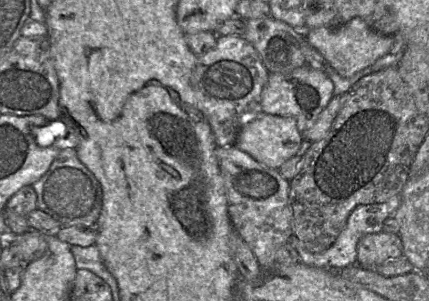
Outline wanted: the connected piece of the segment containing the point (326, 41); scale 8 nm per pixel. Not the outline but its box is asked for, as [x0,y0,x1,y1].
[305,17,394,78]

